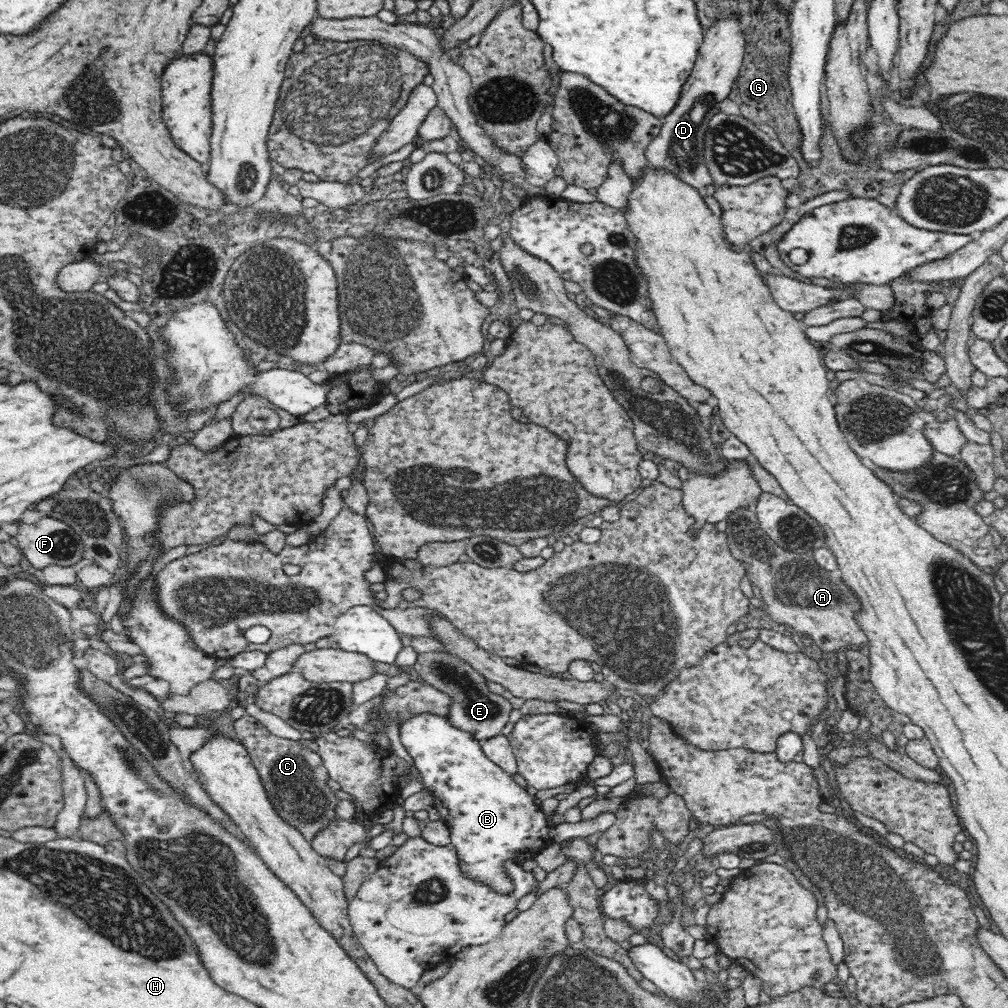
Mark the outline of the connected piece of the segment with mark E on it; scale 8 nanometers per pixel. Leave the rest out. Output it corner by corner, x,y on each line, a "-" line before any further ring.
420,653
412,666
426,685
432,686
450,696
453,701
447,718
457,730
472,733
474,739
482,742
484,739
499,735
509,722
513,710
512,702
505,696
493,694
487,688
485,678
472,668
468,662
453,653

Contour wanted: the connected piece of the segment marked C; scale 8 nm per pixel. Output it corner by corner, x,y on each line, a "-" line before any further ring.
247,714
235,722
234,730
240,743
248,750
273,809
284,822
300,831
311,843
316,834
337,820
336,806
340,799
326,785
329,774
316,752
301,746
298,741
275,737
264,724

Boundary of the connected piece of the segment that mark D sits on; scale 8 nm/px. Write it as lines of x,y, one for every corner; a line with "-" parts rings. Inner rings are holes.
736,16
717,20
708,28
674,110
661,119
662,126
658,136
652,138
652,142
646,147
645,155
651,167
670,171
702,193
702,188
713,184
704,164
704,135
708,130
708,121
720,111
719,102
729,96
734,81
738,78
745,46
745,36

